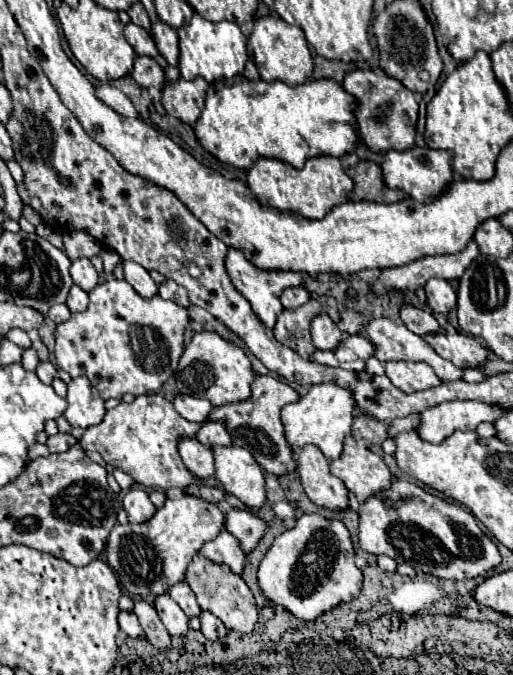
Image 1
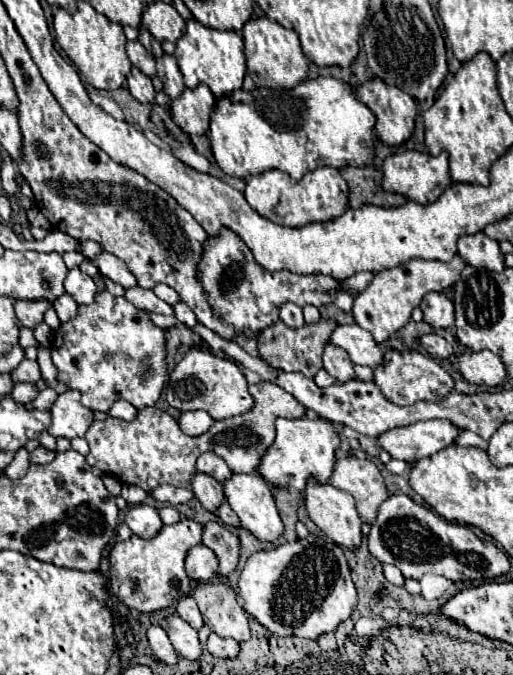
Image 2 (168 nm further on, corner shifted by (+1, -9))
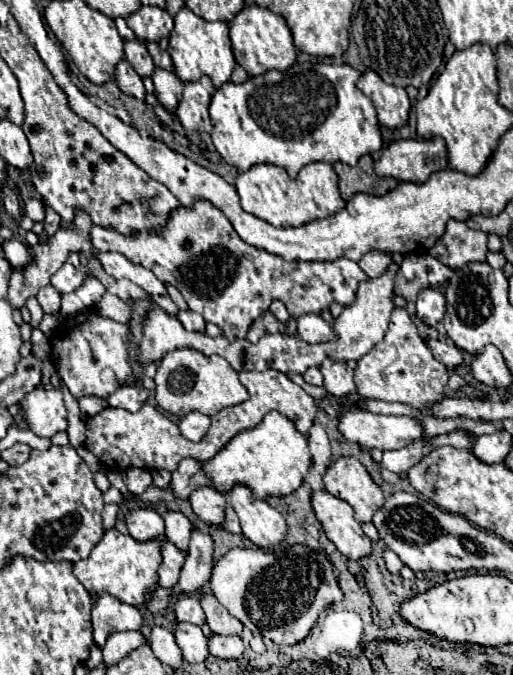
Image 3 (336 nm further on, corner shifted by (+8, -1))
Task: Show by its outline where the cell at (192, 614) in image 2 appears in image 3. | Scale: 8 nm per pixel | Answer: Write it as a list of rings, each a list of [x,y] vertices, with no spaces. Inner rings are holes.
[[[182,595],[174,603],[174,613],[176,613],[178,621],[186,621],[186,623],[194,623],[194,625],[202,625],[206,621],[196,595]]]

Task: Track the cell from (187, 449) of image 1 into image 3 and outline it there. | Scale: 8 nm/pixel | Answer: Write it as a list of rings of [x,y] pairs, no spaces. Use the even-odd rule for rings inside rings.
[[[210,485],[198,487],[190,495],[190,503],[194,513],[208,525],[222,525],[224,519],[224,507],[226,507],[226,497],[216,491]]]

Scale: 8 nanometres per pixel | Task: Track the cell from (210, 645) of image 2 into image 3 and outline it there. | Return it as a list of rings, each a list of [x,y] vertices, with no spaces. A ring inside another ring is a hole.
[[[210,635],[208,649],[214,657],[220,659],[240,659],[244,653],[244,643],[234,635]]]

